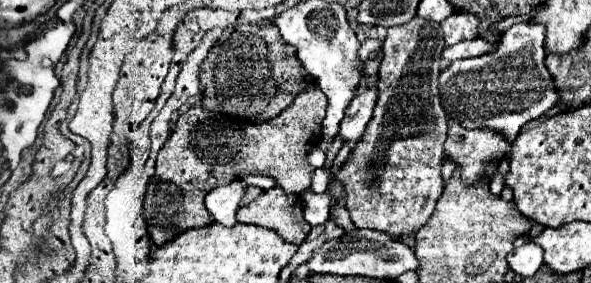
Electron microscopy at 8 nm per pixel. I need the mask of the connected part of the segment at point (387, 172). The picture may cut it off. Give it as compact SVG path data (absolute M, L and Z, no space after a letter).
M413 18L407 24L393 26L387 30L383 50L383 62L379 70L379 98L373 112L373 118L363 134L363 138L357 142L349 158L345 160L343 168L335 176L339 182L343 182L345 188L345 208L351 214L351 220L357 228L371 228L387 232L395 238L405 234L415 234L421 230L433 210L435 204L443 192L443 176L441 176L441 162L443 162L443 142L447 138L447 114L441 106L439 90L437 90L437 78L439 78L439 62L441 52L445 48L445 40L441 34L441 26L431 20Z

